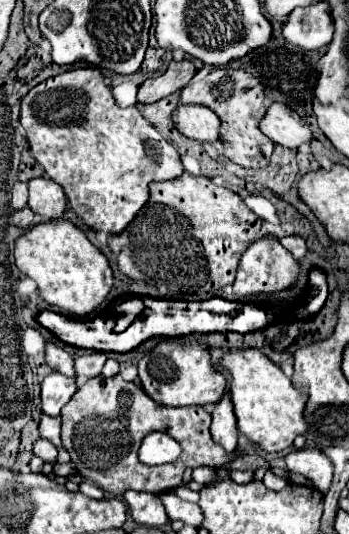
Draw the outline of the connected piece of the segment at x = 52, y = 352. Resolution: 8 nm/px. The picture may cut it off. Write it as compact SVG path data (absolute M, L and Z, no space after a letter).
M53 341L45 343L45 361L51 369L55 369L67 377L75 377L71 355L67 351L63 351L59 345L55 345Z

